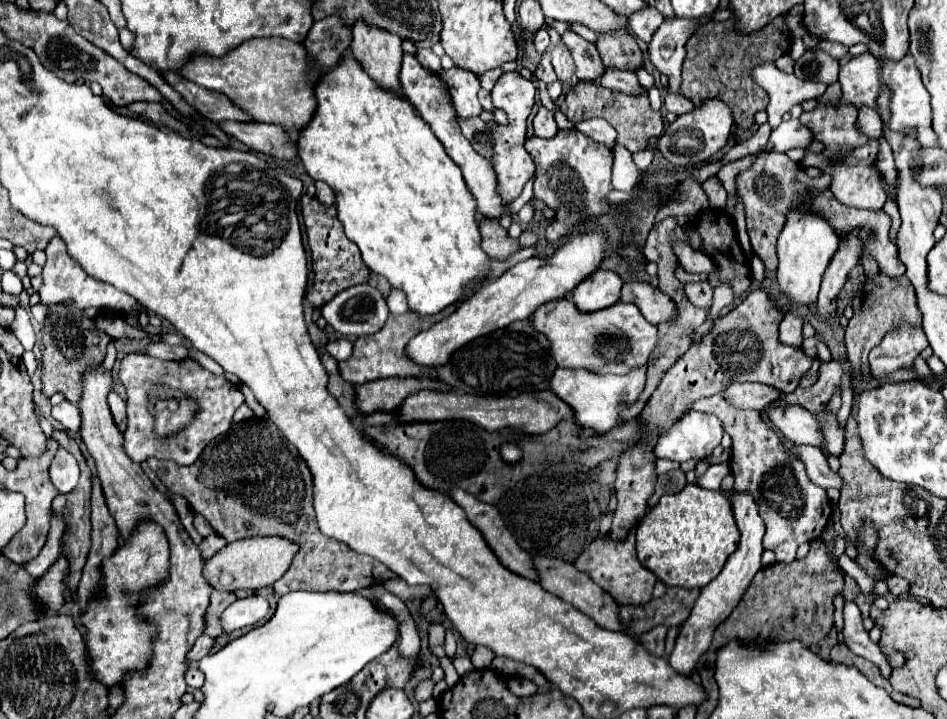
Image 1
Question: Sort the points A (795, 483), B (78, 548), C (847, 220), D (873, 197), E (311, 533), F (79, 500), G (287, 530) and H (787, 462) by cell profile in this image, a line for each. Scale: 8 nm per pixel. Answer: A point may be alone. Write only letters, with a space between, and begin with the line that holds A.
A H
B F
C
D
E G

